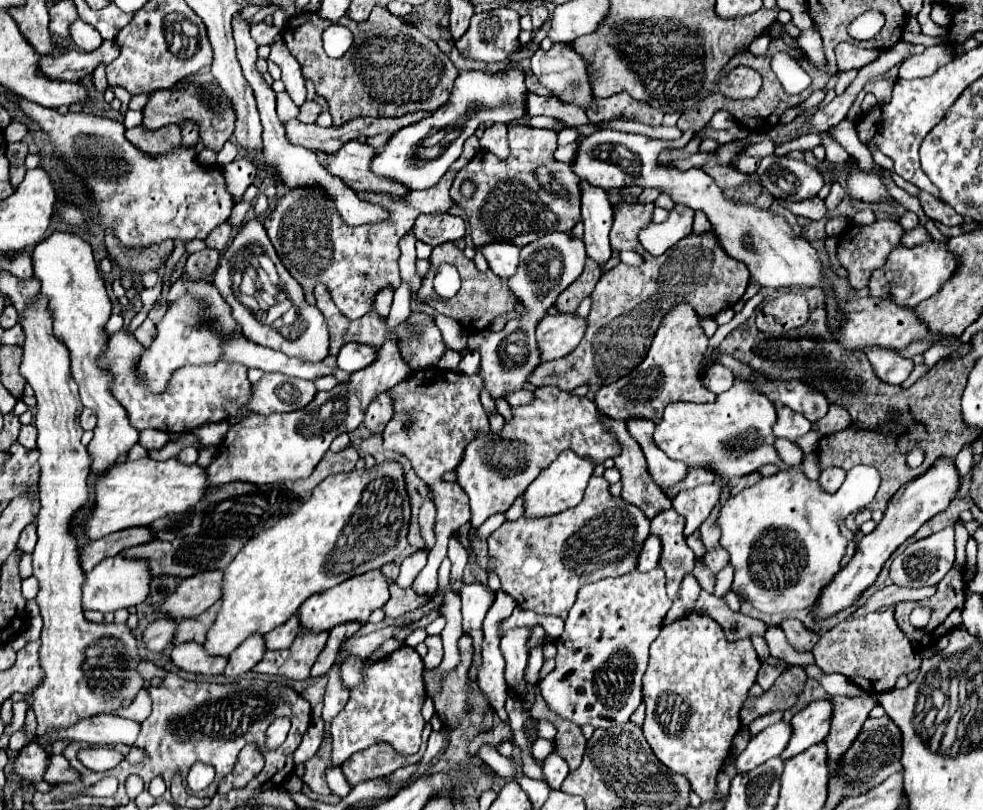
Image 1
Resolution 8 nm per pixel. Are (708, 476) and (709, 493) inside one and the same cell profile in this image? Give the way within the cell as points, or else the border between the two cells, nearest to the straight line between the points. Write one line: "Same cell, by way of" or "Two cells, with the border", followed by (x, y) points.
Two cells, with the border (671, 498), (674, 497), (674, 495), (677, 495), (681, 490), (693, 489), (697, 486), (700, 486), (701, 484), (710, 484), (716, 481), (716, 479)

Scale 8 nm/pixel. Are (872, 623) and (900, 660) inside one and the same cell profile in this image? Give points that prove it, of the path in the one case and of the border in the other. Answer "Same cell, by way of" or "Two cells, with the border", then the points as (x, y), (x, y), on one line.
Same cell, by way of (889, 642)

